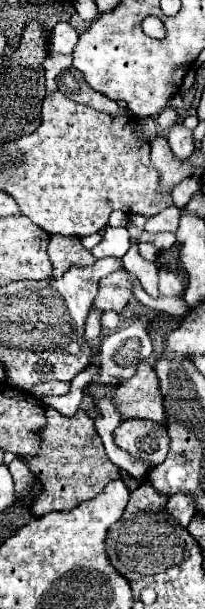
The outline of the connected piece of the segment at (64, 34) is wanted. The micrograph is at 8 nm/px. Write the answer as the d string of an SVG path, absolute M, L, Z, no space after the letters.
M59 22L51 32L49 48L51 52L57 52L57 54L71 54L75 50L77 40L79 40L77 30L69 22Z

